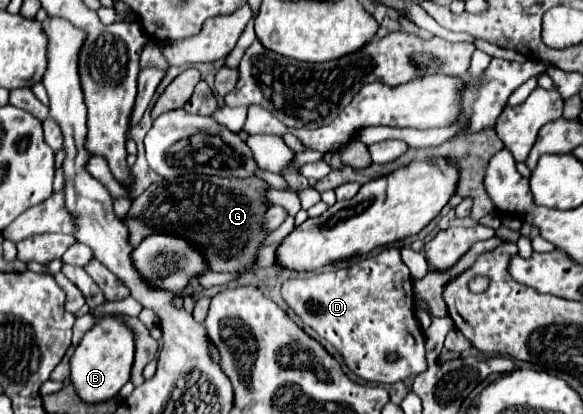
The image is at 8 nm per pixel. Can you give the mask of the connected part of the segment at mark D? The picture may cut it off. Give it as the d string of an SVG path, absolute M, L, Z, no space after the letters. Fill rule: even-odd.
M397 247L383 249L375 257L367 257L351 265L347 271L327 271L313 275L309 279L291 279L281 287L281 295L289 309L315 333L319 333L325 341L329 341L343 357L343 363L357 377L375 383L397 383L407 377L415 377L427 369L425 359L425 333L415 319L415 295L413 295L413 279L409 275L407 265L401 259ZM389 355L397 355L395 361L389 361Z

